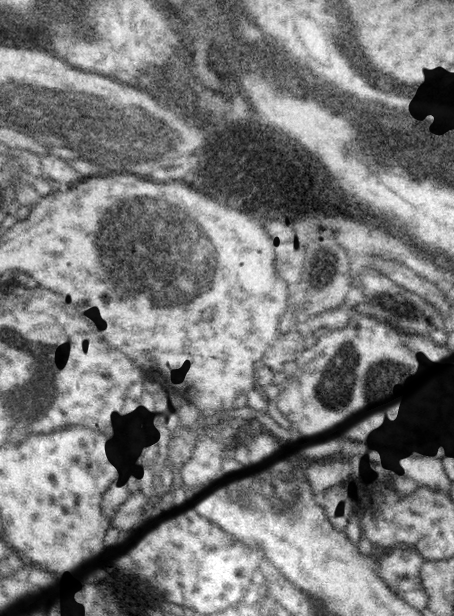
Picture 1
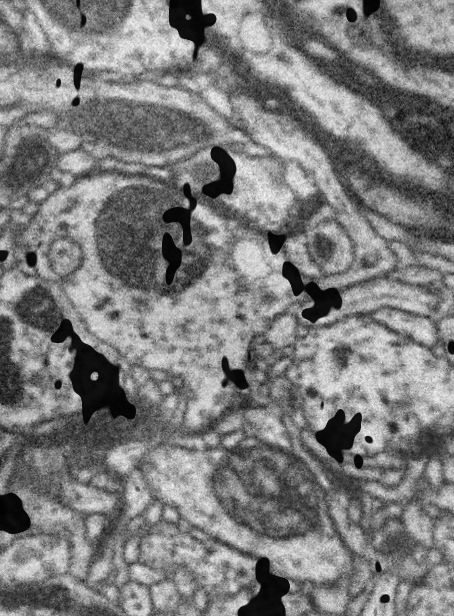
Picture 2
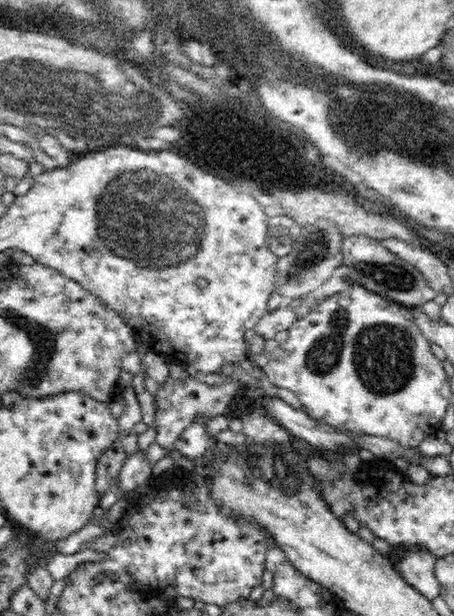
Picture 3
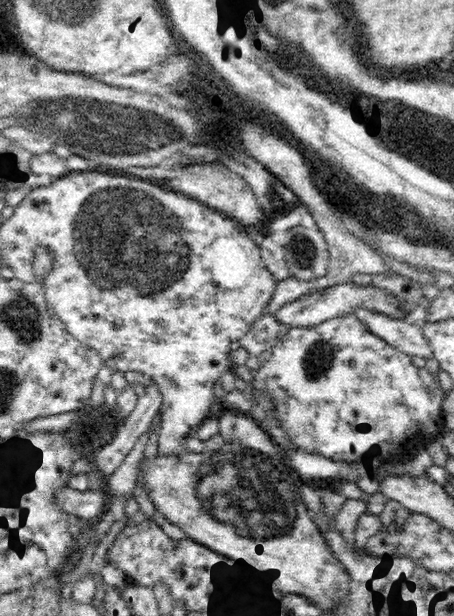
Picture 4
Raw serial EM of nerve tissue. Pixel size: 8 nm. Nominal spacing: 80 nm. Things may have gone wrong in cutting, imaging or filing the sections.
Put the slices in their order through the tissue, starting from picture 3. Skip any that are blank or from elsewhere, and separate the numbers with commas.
3, 1, 4, 2

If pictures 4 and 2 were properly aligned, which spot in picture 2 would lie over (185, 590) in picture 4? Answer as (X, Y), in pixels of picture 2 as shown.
(206, 588)

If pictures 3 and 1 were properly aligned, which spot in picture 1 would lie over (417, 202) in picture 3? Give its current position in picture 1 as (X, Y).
(422, 232)

